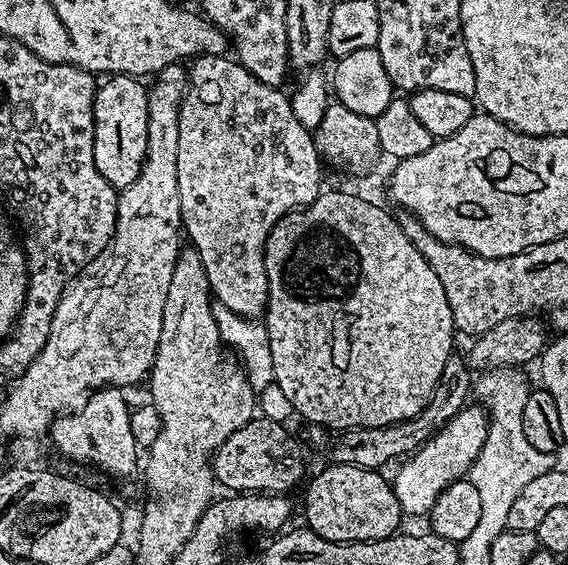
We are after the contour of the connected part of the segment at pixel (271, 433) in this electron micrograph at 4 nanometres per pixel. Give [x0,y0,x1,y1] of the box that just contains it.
[211,416,303,495]

